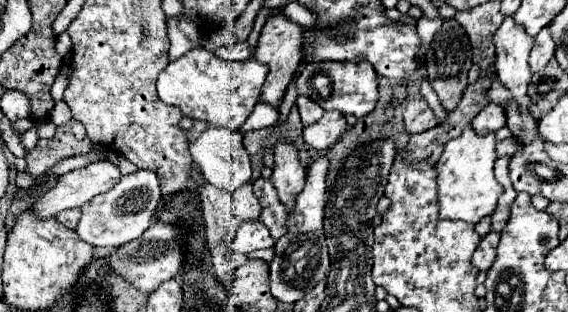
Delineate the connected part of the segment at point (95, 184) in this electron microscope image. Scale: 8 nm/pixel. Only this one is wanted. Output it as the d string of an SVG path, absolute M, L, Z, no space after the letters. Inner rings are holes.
M107 159L97 161L97 163L91 163L91 165L83 167L83 169L75 169L75 171L71 171L71 173L61 175L61 177L57 179L55 187L51 187L45 195L41 195L39 199L33 201L31 209L33 209L33 213L37 215L37 219L57 217L57 213L61 213L61 211L65 211L65 209L81 207L83 203L91 201L95 195L109 191L111 187L117 185L117 179L119 179L119 177L121 177L119 169L117 169L113 163L109 163Z

